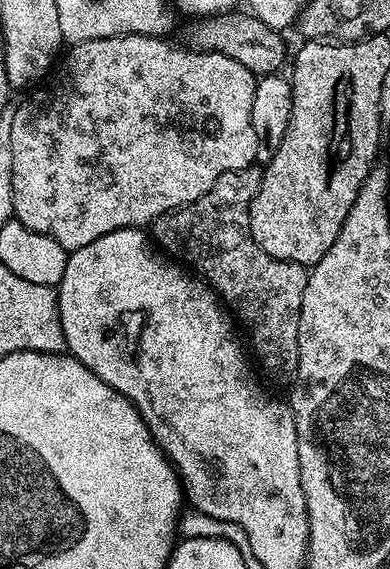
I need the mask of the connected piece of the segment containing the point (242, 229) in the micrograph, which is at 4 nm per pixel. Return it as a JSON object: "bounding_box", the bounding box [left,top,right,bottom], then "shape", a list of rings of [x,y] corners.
{"bounding_box":[151,163,309,378],"shape":[[[254,163],[239,171],[227,171],[219,175],[211,191],[207,191],[207,195],[195,199],[195,203],[185,205],[182,209],[172,209],[170,213],[156,217],[151,223],[151,237],[170,258],[184,263],[190,270],[200,274],[205,284],[224,302],[228,312],[236,318],[239,325],[241,320],[242,327],[249,332],[255,361],[257,356],[256,364],[261,364],[273,377],[292,378],[297,372],[299,311],[303,307],[303,291],[307,287],[309,269],[299,263],[280,261],[267,255],[267,251],[263,251],[263,247],[255,243],[255,239],[248,231],[247,221],[243,215],[248,214],[251,203],[259,191],[262,172],[262,166]]]}

